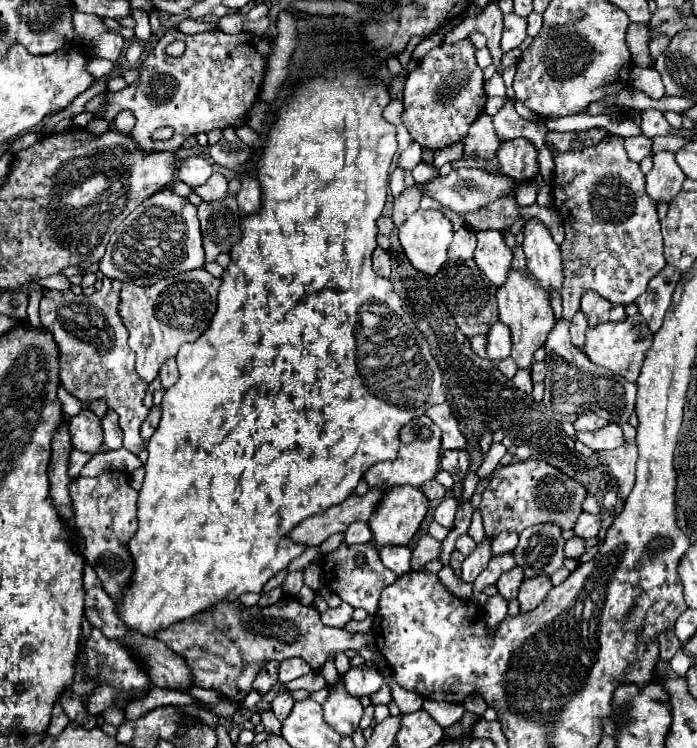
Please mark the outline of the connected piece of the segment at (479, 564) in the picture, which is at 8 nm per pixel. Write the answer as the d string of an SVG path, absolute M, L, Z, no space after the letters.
M485 538L481 544L477 544L477 550L465 558L465 562L461 566L461 580L475 582L475 578L481 574L481 570L487 568L489 560L491 560L491 540Z

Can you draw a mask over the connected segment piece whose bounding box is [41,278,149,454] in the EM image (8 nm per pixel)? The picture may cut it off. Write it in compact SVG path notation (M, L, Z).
M103 278L101 290L91 296L75 296L71 290L49 290L41 300L41 322L57 338L61 352L61 382L63 388L73 394L83 408L91 402L103 400L107 408L119 414L119 426L123 430L123 448L139 454L145 442L139 436L139 426L147 418L149 408L143 406L147 382L139 380L135 372L135 356L127 346L127 328L119 318L119 290L121 282Z

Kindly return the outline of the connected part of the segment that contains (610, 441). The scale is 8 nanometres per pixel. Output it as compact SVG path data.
M607 424L601 430L593 430L593 432L581 432L577 434L577 440L581 440L585 446L589 446L591 450L613 450L619 448L621 444L625 444L623 438L623 430L617 424Z

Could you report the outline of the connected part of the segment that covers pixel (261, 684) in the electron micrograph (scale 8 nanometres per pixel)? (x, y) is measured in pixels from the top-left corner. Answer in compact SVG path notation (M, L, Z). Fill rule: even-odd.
M269 662L269 664L265 664L261 670L259 670L259 674L257 674L257 678L255 678L255 682L253 682L253 688L257 690L257 692L261 692L261 694L265 694L265 692L269 692L271 688L273 688L273 684L277 682L277 668L279 668L279 662Z

